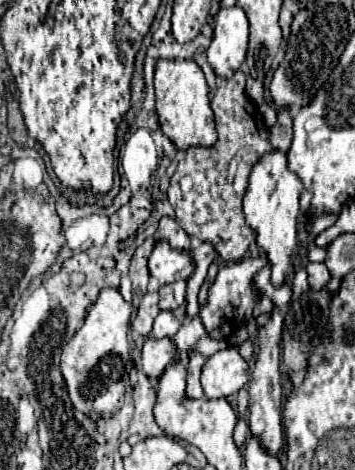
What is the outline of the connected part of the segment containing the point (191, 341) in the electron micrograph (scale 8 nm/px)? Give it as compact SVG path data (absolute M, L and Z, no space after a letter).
M193 317L193 319L185 319L185 321L183 321L179 333L177 333L175 337L171 337L171 343L173 343L173 347L177 349L179 357L181 357L181 359L187 359L187 355L191 353L191 349L195 349L197 341L199 341L203 335L205 335L203 323L201 323L197 317Z

